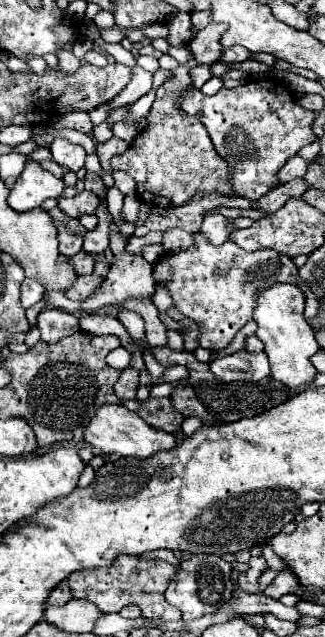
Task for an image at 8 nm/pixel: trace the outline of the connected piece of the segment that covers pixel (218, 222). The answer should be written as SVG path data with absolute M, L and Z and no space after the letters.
M207 213L203 217L203 225L201 225L201 231L207 235L207 239L213 243L213 245L221 245L229 239L229 235L235 231L231 225L229 225L229 217L221 215L221 213Z

